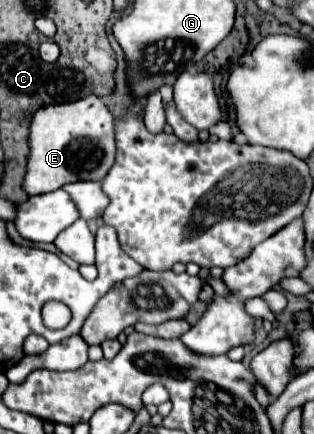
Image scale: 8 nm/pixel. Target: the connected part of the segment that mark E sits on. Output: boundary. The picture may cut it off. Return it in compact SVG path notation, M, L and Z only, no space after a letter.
M99 96L41 106L31 118L27 142L29 160L21 184L27 194L45 194L77 180L103 180L115 160L113 116Z

